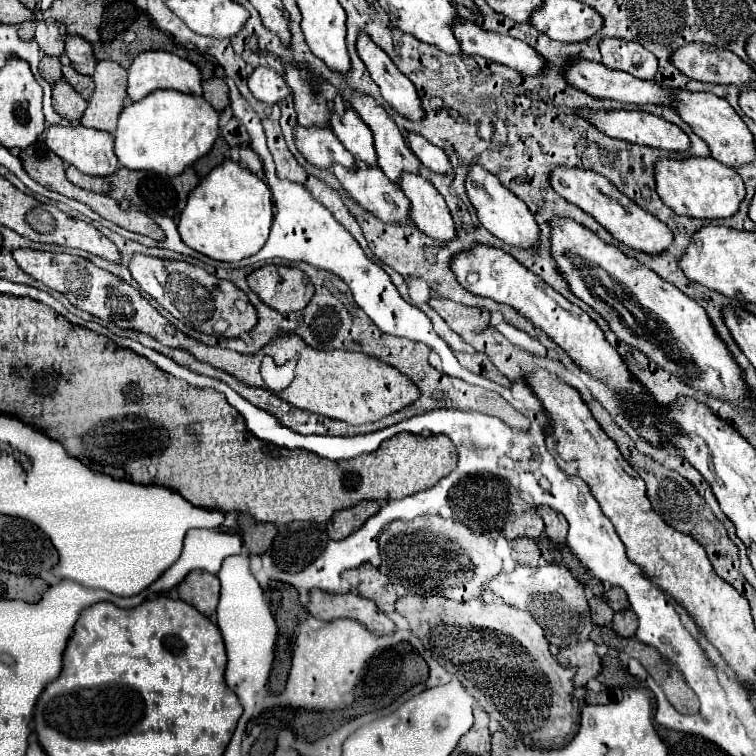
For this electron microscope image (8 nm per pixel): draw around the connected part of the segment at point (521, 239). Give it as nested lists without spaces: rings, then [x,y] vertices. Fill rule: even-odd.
[[[471,165],[467,179],[465,179],[465,191],[471,201],[471,205],[477,211],[479,221],[487,231],[491,231],[495,237],[499,237],[505,245],[515,245],[515,247],[531,247],[535,245],[535,239],[539,237],[537,223],[533,215],[529,213],[527,205],[515,197],[501,181],[497,175],[489,173],[481,165]]]

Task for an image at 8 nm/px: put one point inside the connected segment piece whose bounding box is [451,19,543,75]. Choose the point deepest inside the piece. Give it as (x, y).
(473, 40)

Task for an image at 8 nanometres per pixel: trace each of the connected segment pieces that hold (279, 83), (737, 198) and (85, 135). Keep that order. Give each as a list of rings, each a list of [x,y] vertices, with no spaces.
[[[257,67],[247,83],[251,93],[265,103],[279,103],[291,93],[291,89],[285,85],[285,79],[267,67]]]
[[[663,157],[655,161],[655,183],[663,203],[675,213],[699,219],[733,217],[745,197],[745,185],[733,167],[727,167],[713,157]]]
[[[55,125],[55,127],[47,127],[43,131],[43,141],[47,143],[47,147],[59,155],[63,161],[67,161],[69,165],[77,167],[79,171],[87,173],[87,175],[95,175],[95,177],[107,177],[111,173],[115,173],[119,169],[119,159],[113,153],[113,135],[107,131],[97,131],[97,129],[87,129],[83,125]]]

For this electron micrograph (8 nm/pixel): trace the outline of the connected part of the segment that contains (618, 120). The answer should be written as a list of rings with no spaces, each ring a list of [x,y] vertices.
[[[579,109],[579,115],[583,119],[587,119],[591,125],[595,125],[601,133],[605,133],[607,137],[615,137],[615,139],[623,139],[629,143],[637,143],[637,145],[647,145],[653,149],[667,149],[667,151],[685,151],[689,149],[689,137],[673,123],[651,115],[647,111],[625,111],[625,109],[611,109],[611,111],[593,111],[593,109]]]

